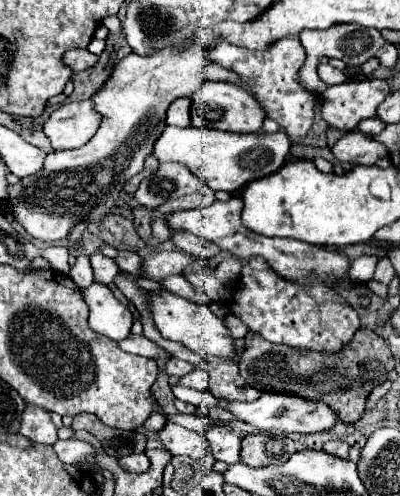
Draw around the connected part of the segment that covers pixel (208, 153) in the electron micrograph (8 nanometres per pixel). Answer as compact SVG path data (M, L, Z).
M166 126L154 144L154 156L160 162L182 162L212 190L236 192L246 182L278 172L290 156L290 140L280 130L276 134L230 134L210 128L174 128Z

